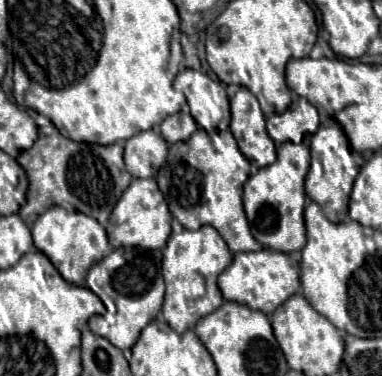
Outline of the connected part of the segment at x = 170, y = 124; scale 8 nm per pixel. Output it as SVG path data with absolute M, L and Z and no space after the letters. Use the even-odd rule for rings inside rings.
M181 110L177 114L167 116L161 122L159 130L161 130L161 136L169 144L173 144L173 142L179 142L179 140L187 140L197 130L197 122L193 120L193 116L187 110Z

